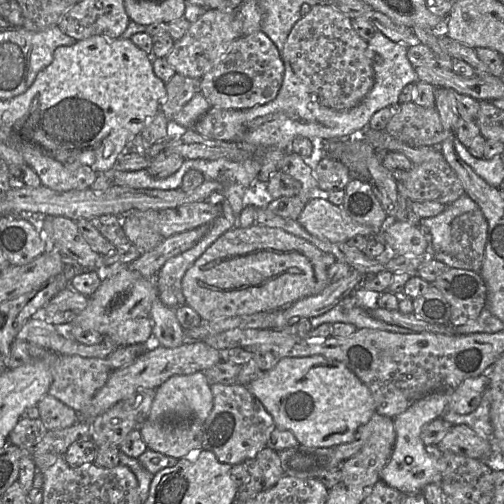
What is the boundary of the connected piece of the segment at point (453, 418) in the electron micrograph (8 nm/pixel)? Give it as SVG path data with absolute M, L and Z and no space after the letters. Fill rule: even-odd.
M487 387L483 393L478 407L469 414L457 414L451 410L446 410L442 419L452 425L467 425L482 437L490 439L493 427L490 420L491 392Z

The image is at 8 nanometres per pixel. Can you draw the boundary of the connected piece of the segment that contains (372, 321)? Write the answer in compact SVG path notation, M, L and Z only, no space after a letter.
M359 287L353 294L345 297L326 313L310 319L311 328L316 329L321 324L349 323L357 329L395 330L404 332L404 327L391 325L371 317L369 311L377 306L376 293L369 293Z

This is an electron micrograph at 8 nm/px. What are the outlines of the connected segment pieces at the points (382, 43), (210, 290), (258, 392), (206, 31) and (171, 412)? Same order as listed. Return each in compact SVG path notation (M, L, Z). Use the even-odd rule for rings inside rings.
M377 31L367 43L366 56L371 62L375 82L370 92L358 105L343 111L322 106L316 101L316 97L311 94L306 84L295 74L290 63L283 58L283 82L276 98L267 104L244 110L246 132L242 142L259 148L277 148L286 153L292 153L292 141L299 136L319 142L355 137L365 130L377 111L398 103L403 88L419 81L415 68L407 58L408 46L390 40L380 31Z
M253 224L248 228L234 227L222 234L206 251L193 263L182 278L182 292L187 306L193 308L203 321L215 321L223 318L250 315L261 311L275 311L292 305L303 298L321 293L328 285L328 267L322 261L323 252L308 241L294 236L282 229Z
M322 355L286 357L246 386L271 414L275 426L291 431L298 442L308 447L335 447L353 440L360 426L376 413L369 388L342 362Z
M238 9L236 12L208 10L197 21L191 23L186 35L175 42L165 59L176 73L190 78L202 79L219 62L232 42L242 37L241 30L242 21Z
M203 371L174 375L156 389L148 419L165 421L195 417L206 423L213 406L211 385Z

